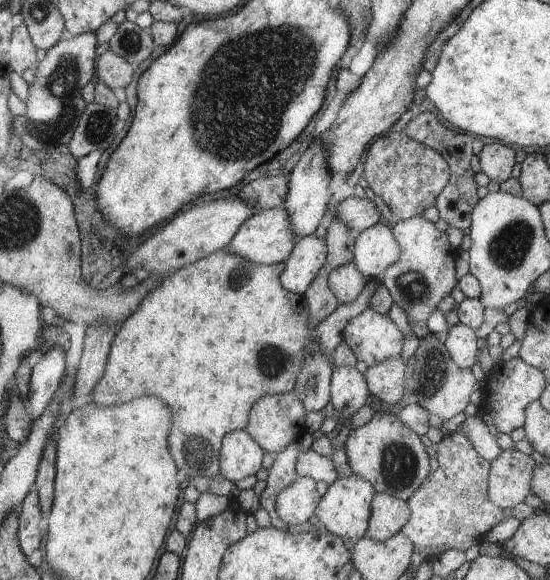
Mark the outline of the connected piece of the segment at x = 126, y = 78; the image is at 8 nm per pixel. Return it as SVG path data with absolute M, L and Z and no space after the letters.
M110 48L100 50L95 60L96 76L109 88L125 88L133 80L136 67L115 54Z

